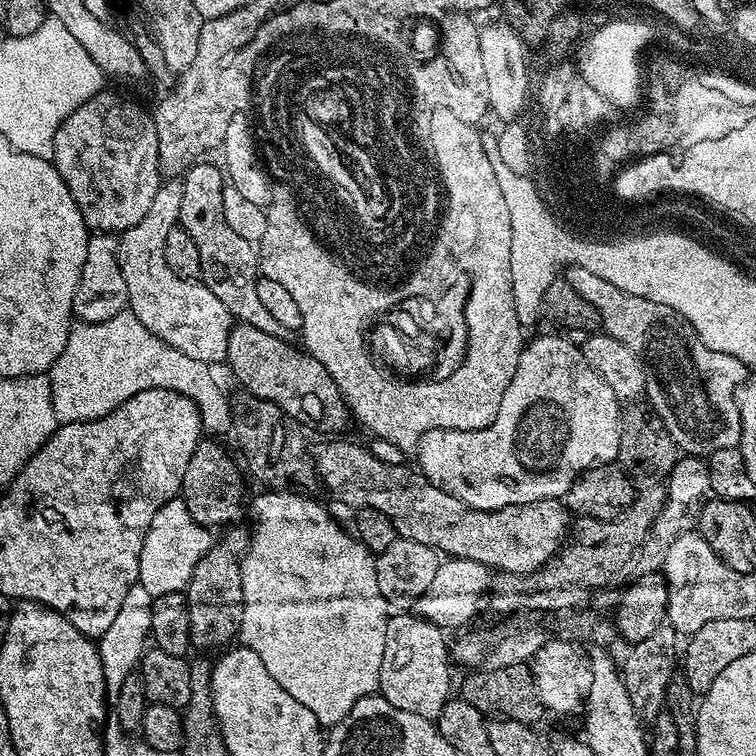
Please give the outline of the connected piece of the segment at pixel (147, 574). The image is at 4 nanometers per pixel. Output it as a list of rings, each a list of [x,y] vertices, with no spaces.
[[[177,498],[166,502],[154,514],[150,530],[142,542],[140,555],[139,583],[150,590],[153,598],[171,592],[184,592],[194,574],[194,566],[205,556],[214,543],[213,533],[198,523],[184,505],[183,499]]]

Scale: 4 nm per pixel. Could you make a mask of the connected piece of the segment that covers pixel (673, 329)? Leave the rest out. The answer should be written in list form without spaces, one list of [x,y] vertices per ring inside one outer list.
[[[580,265],[569,267],[566,278],[570,286],[574,286],[574,290],[578,290],[578,294],[582,294],[582,298],[586,298],[586,302],[590,302],[594,310],[598,310],[599,327],[607,335],[618,338],[618,342],[630,346],[630,350],[634,350],[634,354],[638,354],[638,358],[644,363],[644,372],[648,375],[644,387],[647,403],[653,412],[659,414],[666,430],[670,430],[670,438],[674,438],[681,453],[706,458],[714,450],[726,450],[739,445],[742,418],[738,393],[750,375],[749,365],[730,354],[722,354],[722,350],[710,350],[710,346],[702,342],[694,326],[690,326],[690,322],[682,318],[682,314],[662,302],[630,294],[614,286],[614,282],[606,282],[605,278]]]

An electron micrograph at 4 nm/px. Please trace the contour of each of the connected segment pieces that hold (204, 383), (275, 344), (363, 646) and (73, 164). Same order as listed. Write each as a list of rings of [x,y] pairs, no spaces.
[[[130,310],[118,313],[106,322],[97,324],[76,322],[68,331],[68,341],[62,354],[58,354],[50,369],[54,414],[60,424],[97,420],[110,414],[118,406],[122,406],[122,402],[134,398],[134,394],[142,390],[165,388],[180,392],[186,398],[190,398],[194,406],[198,406],[201,429],[209,437],[224,438],[224,435],[232,432],[234,408],[231,403],[228,405],[228,400],[224,397],[223,390],[216,385],[212,372],[213,369],[207,364],[198,362],[198,358],[190,358],[189,355],[182,354],[182,350],[176,350],[174,346],[162,342],[162,338],[158,338],[148,330]]]
[[[233,323],[228,339],[227,367],[232,367],[236,380],[244,384],[251,396],[274,402],[284,411],[285,417],[304,424],[313,424],[328,434],[340,434],[350,422],[348,404],[341,396],[330,370],[318,362],[303,347],[295,348],[292,342],[274,338],[266,330],[258,330],[249,324]]]
[[[296,490],[261,493],[252,504],[252,532],[250,528],[248,549],[243,549],[240,561],[244,613],[238,640],[262,658],[274,680],[298,698],[321,726],[331,726],[350,714],[354,702],[373,695],[380,687],[390,601],[378,590],[376,556],[318,501],[311,500],[311,495]]]
[[[101,90],[82,102],[82,106],[70,113],[62,126],[58,126],[51,161],[56,165],[62,182],[66,182],[84,225],[92,232],[119,234],[130,230],[130,226],[138,226],[140,219],[146,218],[146,210],[150,210],[154,194],[158,194],[160,189],[162,173],[158,162],[158,130],[152,121],[152,112],[108,91]]]

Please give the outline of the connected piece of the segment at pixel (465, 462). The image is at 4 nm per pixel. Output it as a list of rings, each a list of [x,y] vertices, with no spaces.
[[[556,335],[560,336],[540,336],[527,341],[518,370],[514,370],[514,378],[506,386],[506,394],[502,394],[498,418],[490,426],[482,430],[439,428],[420,439],[419,471],[438,490],[454,494],[466,506],[489,512],[511,504],[562,498],[583,472],[598,464],[613,463],[619,457],[622,401],[586,362],[583,351],[577,345],[575,348],[567,335]]]

